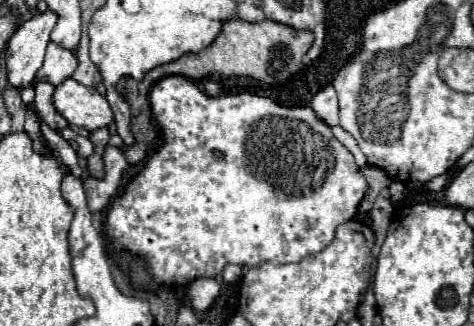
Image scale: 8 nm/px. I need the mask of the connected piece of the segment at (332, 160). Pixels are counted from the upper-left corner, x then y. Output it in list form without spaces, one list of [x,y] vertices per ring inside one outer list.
[[[166,76],[160,82],[154,84],[150,92],[150,104],[152,114],[160,126],[162,132],[162,146],[148,158],[146,166],[138,176],[134,176],[124,192],[114,198],[106,212],[104,228],[106,236],[112,240],[114,250],[126,250],[130,254],[136,254],[146,262],[146,272],[164,286],[186,286],[188,282],[196,278],[216,278],[222,274],[226,264],[240,264],[240,266],[258,266],[262,262],[274,262],[274,264],[286,264],[286,262],[300,262],[308,254],[316,254],[324,250],[332,238],[336,228],[342,222],[348,222],[354,218],[360,200],[368,192],[368,184],[364,176],[360,174],[360,168],[354,162],[354,156],[334,138],[330,126],[322,122],[310,106],[294,106],[286,108],[274,102],[268,96],[258,96],[254,92],[242,92],[242,94],[224,94],[218,98],[206,96],[192,80],[184,76]]]

